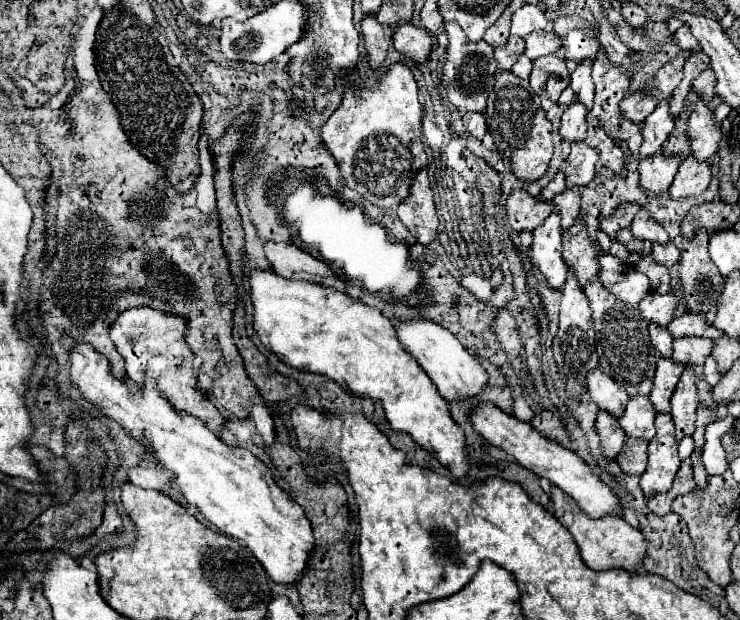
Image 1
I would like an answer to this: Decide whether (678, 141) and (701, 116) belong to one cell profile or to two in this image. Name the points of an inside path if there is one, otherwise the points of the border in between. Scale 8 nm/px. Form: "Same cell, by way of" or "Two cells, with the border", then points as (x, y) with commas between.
Two cells, with the border (691, 155), (689, 137), (687, 136), (685, 130), (687, 129), (687, 120), (689, 119), (691, 112), (695, 109), (695, 104), (700, 99)

